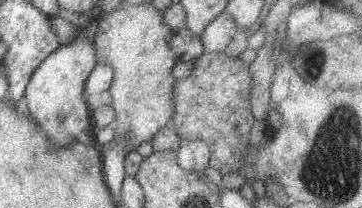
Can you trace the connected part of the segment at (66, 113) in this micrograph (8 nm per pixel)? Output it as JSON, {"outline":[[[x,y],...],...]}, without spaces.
{"outline":[[[87,26],[87,30],[82,30],[74,42],[61,44],[60,49],[51,53],[32,74],[26,90],[29,116],[54,149],[72,145],[81,134],[96,132],[93,107],[87,103],[85,96],[86,82],[98,64],[94,44],[90,44],[83,36],[83,33],[92,30],[93,27]]]}

